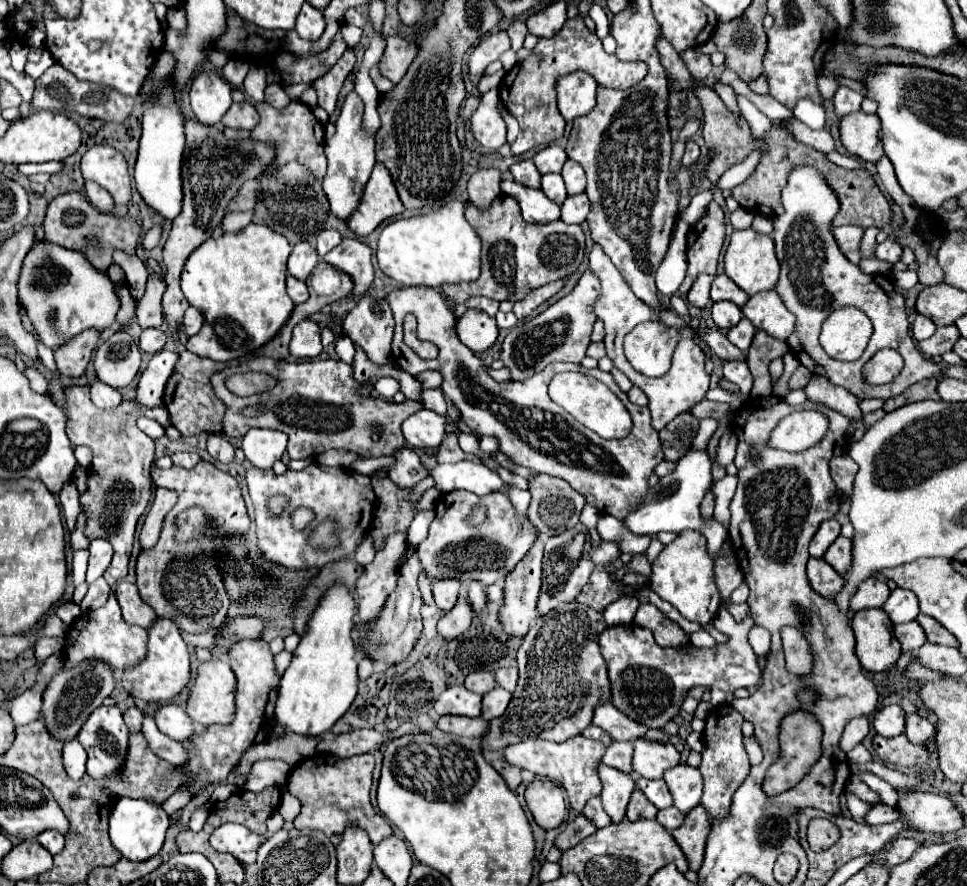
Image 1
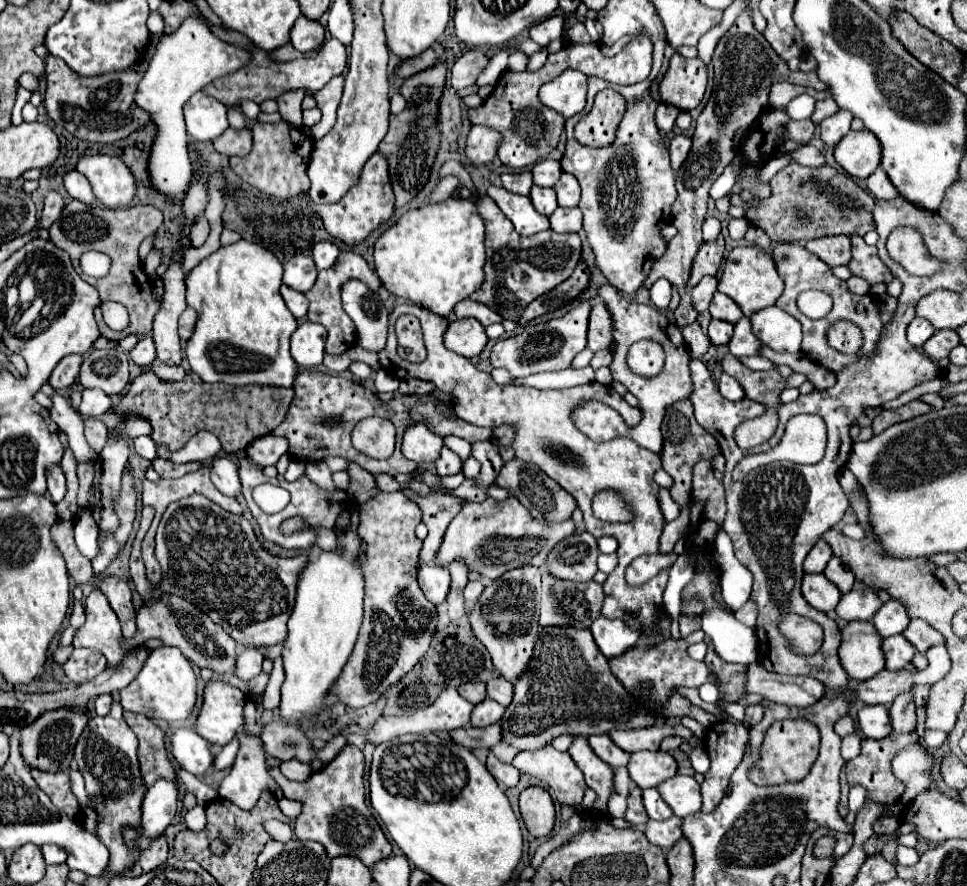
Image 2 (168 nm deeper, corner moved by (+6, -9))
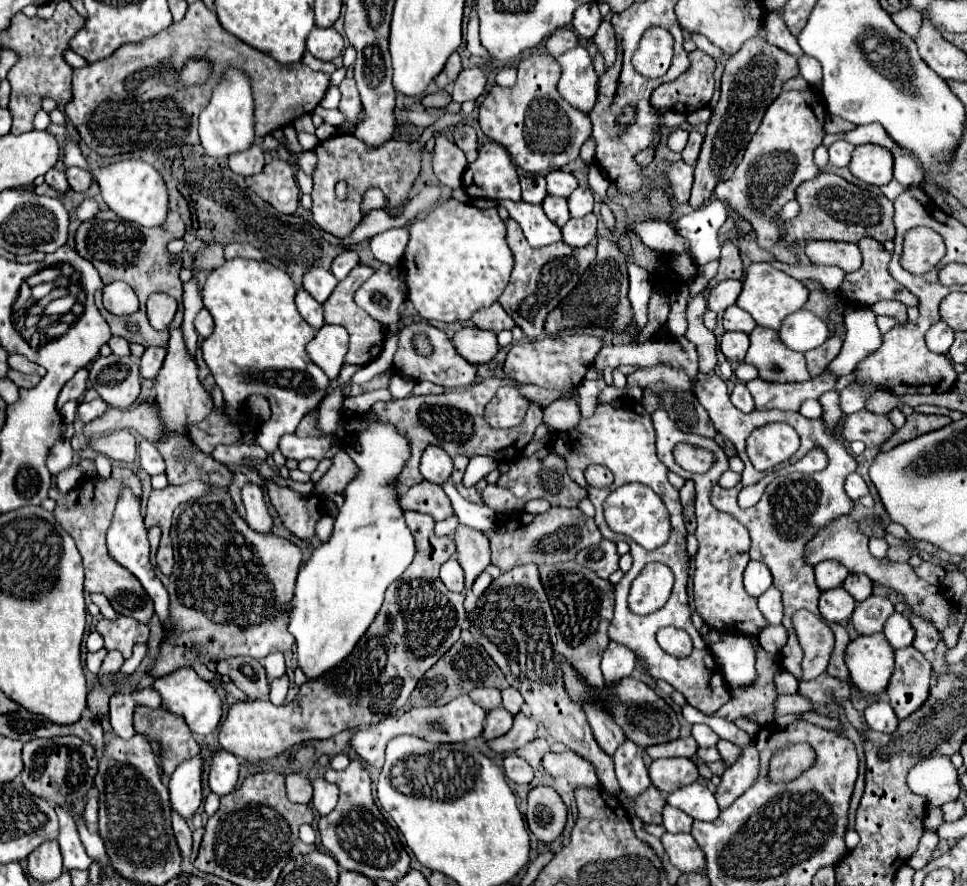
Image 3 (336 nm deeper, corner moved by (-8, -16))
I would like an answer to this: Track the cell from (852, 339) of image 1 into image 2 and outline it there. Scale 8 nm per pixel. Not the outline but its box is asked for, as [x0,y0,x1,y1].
[828,321,860,353]

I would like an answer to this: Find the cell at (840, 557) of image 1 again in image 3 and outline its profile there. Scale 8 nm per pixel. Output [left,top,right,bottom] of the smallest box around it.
[844,574,872,602]

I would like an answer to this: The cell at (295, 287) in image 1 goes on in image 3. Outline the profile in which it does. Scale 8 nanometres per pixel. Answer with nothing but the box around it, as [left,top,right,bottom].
[296,290,324,330]

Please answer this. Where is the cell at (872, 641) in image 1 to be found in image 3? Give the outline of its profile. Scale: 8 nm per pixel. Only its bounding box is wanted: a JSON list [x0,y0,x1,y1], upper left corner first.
[846,634,894,692]

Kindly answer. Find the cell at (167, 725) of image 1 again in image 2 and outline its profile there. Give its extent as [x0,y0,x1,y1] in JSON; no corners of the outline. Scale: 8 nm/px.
[170,729,214,777]

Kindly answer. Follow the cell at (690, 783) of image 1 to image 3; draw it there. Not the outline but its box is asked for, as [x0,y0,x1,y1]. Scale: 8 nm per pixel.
[666,782,720,822]

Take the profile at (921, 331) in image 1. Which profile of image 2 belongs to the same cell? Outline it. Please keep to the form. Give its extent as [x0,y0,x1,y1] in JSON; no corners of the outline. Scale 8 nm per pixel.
[908,317,934,347]

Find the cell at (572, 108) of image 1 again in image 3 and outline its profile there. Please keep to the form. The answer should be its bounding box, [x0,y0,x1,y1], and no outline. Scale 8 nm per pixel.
[556,48,598,114]

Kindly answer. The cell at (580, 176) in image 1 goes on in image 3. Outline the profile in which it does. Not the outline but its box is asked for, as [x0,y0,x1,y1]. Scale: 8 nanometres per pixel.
[568,188,594,218]

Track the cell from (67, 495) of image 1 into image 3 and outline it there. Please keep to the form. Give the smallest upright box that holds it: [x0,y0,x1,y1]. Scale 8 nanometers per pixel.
[46,440,72,476]

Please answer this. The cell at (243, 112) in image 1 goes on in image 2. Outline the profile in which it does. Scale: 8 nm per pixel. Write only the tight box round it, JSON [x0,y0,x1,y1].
[214,129,252,157]

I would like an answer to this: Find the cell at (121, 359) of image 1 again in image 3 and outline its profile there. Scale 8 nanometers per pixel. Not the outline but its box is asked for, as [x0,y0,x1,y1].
[90,356,140,408]

